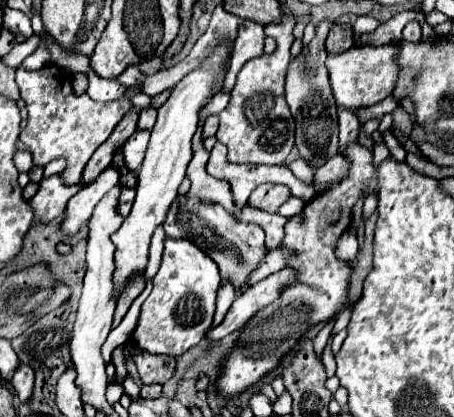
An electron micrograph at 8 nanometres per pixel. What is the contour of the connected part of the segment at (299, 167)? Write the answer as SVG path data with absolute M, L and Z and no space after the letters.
M301 157L287 165L292 173L302 181L312 184L314 177L314 170L311 166Z

